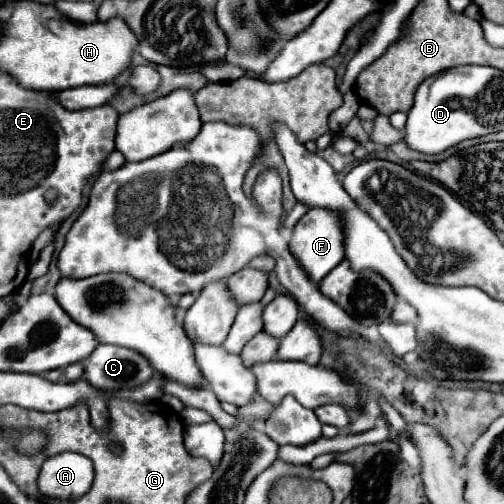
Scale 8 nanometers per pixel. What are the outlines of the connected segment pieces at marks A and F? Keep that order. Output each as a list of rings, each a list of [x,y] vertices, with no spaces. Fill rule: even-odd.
[[[61,453],[49,457],[39,473],[39,491],[49,497],[77,499],[91,489],[93,467],[91,459],[79,453]]]
[[[311,209],[303,215],[293,231],[293,239],[289,243],[291,253],[309,273],[311,281],[319,283],[333,267],[337,267],[345,259],[345,233],[343,233],[343,217],[331,209]]]

